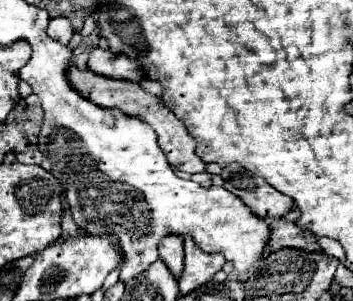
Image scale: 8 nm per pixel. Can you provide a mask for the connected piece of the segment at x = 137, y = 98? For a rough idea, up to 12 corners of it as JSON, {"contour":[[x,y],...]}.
{"contour":[[69,67],[71,85],[101,107],[149,123],[169,165],[195,175],[205,163],[163,101],[139,83]]}

